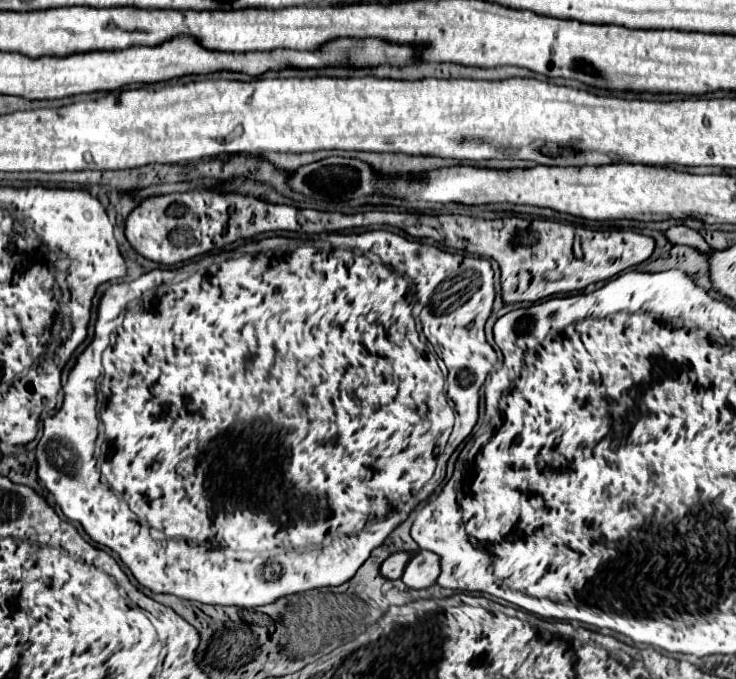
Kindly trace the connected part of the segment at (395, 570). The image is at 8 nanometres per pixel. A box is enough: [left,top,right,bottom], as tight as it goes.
[381,553,413,579]

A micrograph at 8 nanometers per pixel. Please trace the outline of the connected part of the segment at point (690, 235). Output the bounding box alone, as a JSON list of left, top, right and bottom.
[663,225,709,251]

